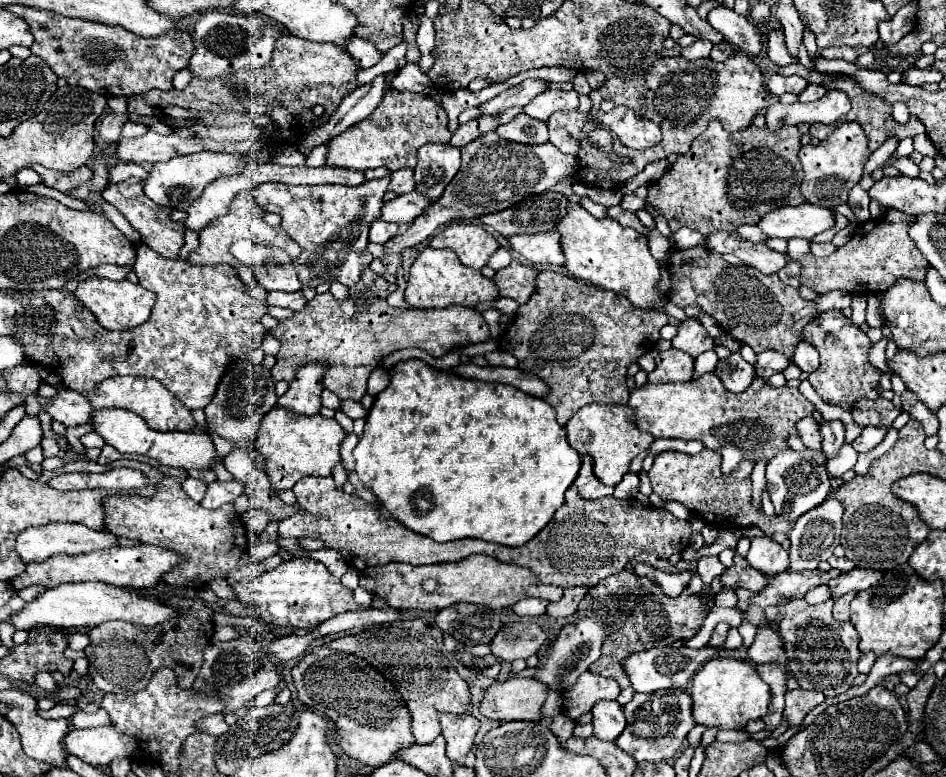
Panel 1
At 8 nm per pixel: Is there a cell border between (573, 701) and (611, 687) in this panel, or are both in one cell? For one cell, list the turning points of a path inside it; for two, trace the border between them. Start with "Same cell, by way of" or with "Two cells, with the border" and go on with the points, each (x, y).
Same cell, by way of (592, 695)

